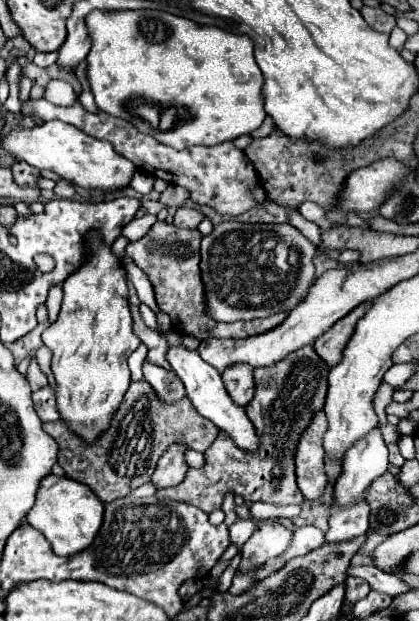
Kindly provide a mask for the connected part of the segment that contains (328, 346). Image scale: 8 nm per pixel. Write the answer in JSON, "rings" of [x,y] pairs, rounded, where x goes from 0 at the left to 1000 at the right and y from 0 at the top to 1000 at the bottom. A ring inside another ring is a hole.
{"rings":[[[866,488],[857,494],[847,494],[833,507],[823,507],[814,517],[804,517],[790,530],[780,530],[766,543],[757,543],[752,549],[752,565],[757,572],[785,588],[785,591],[800,591],[814,575],[819,575],[819,562],[828,556],[828,549],[838,546],[842,539],[842,530],[847,530],[847,520],[871,507],[876,494],[885,488]]]}

